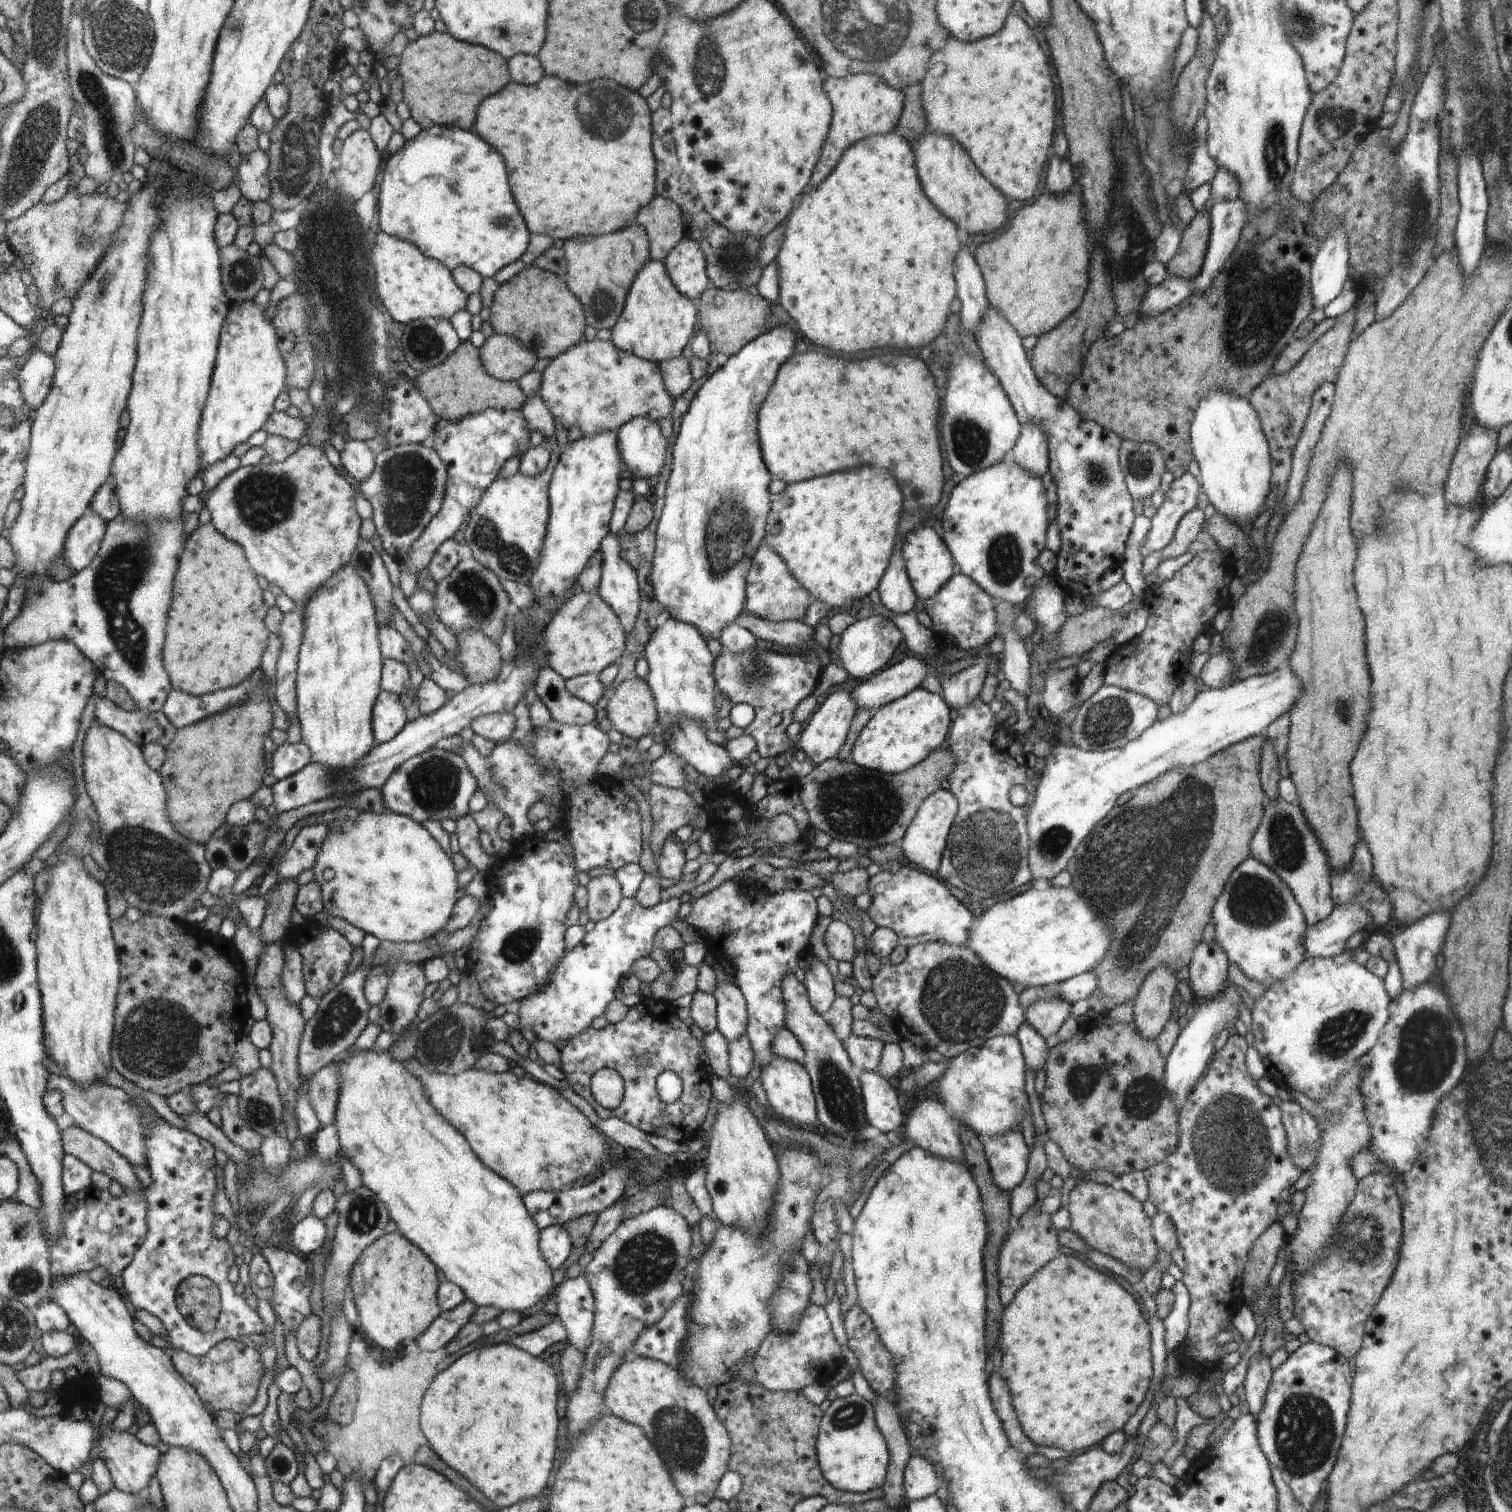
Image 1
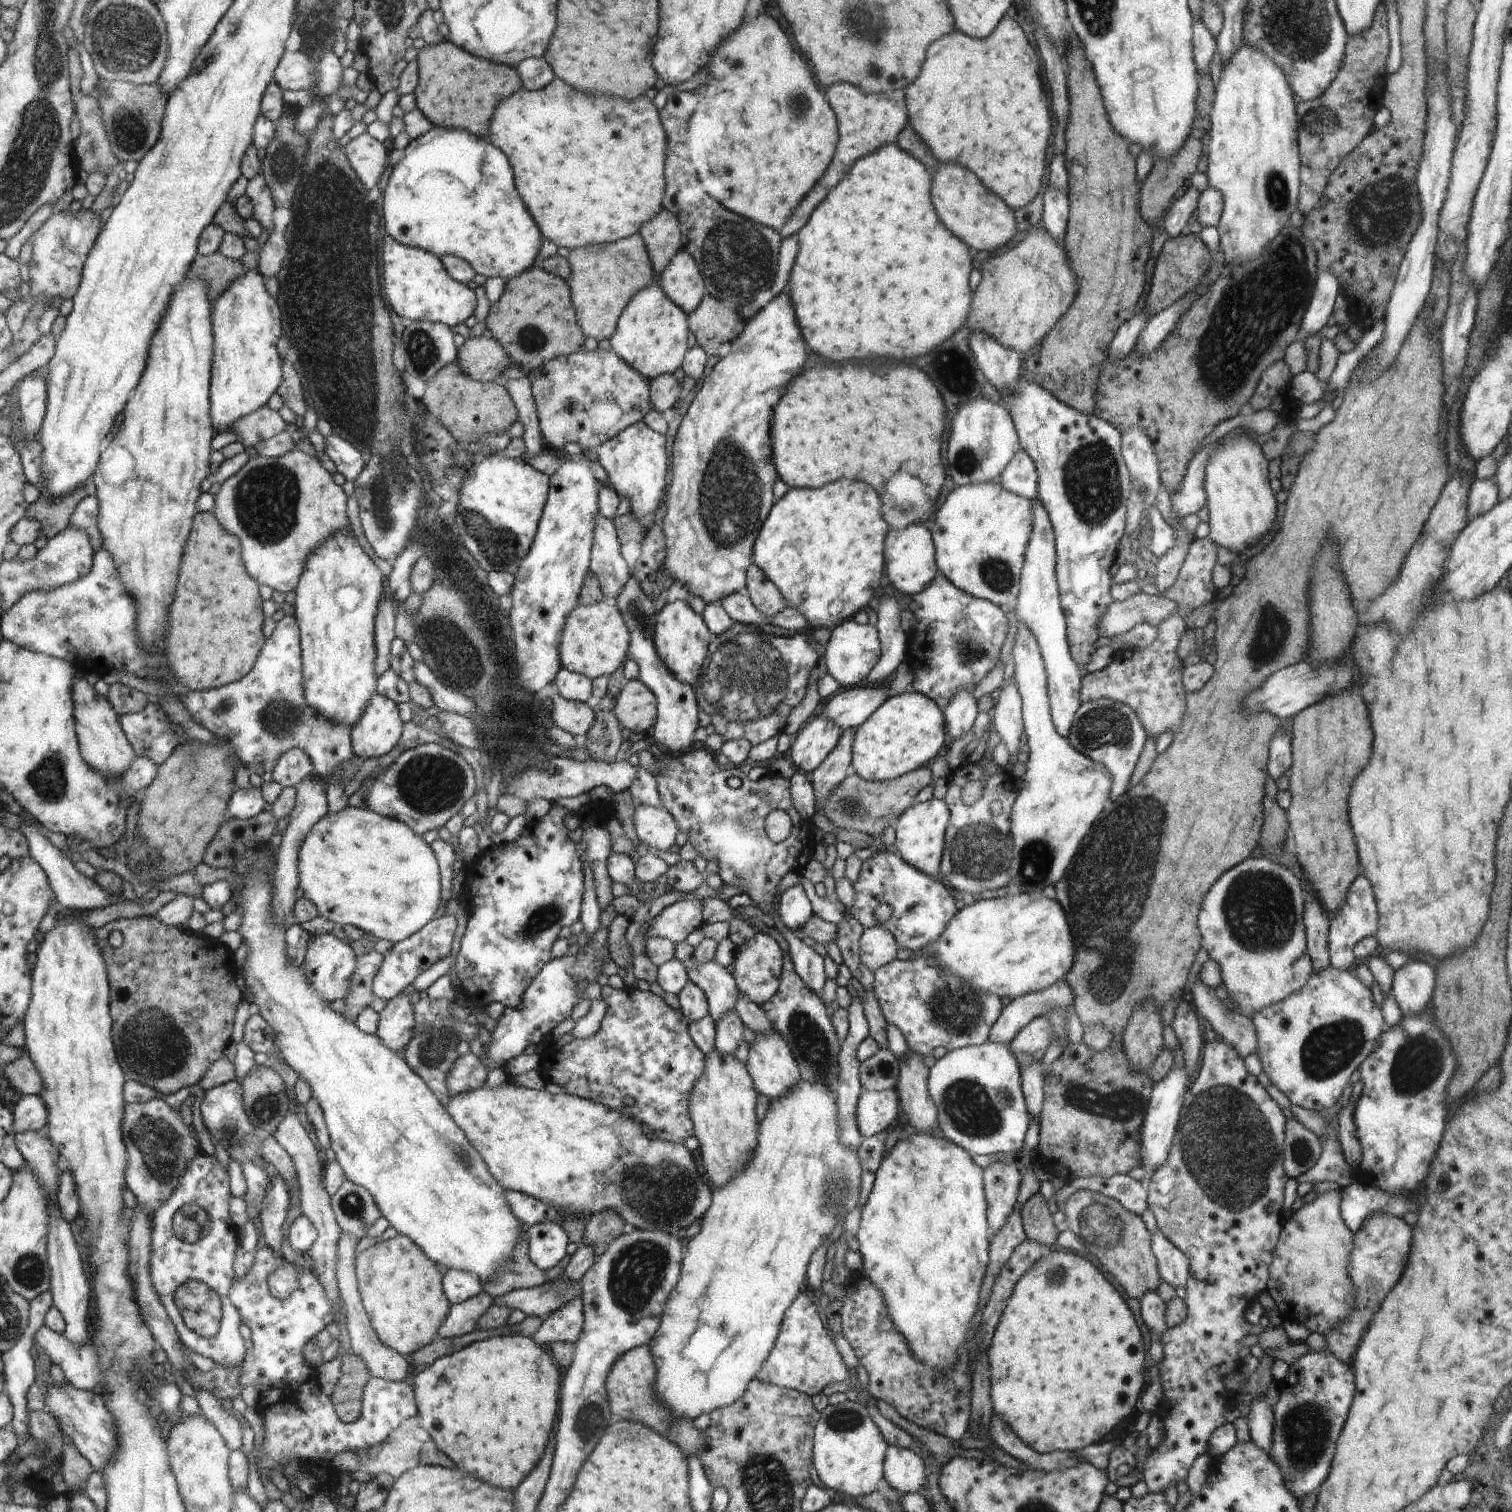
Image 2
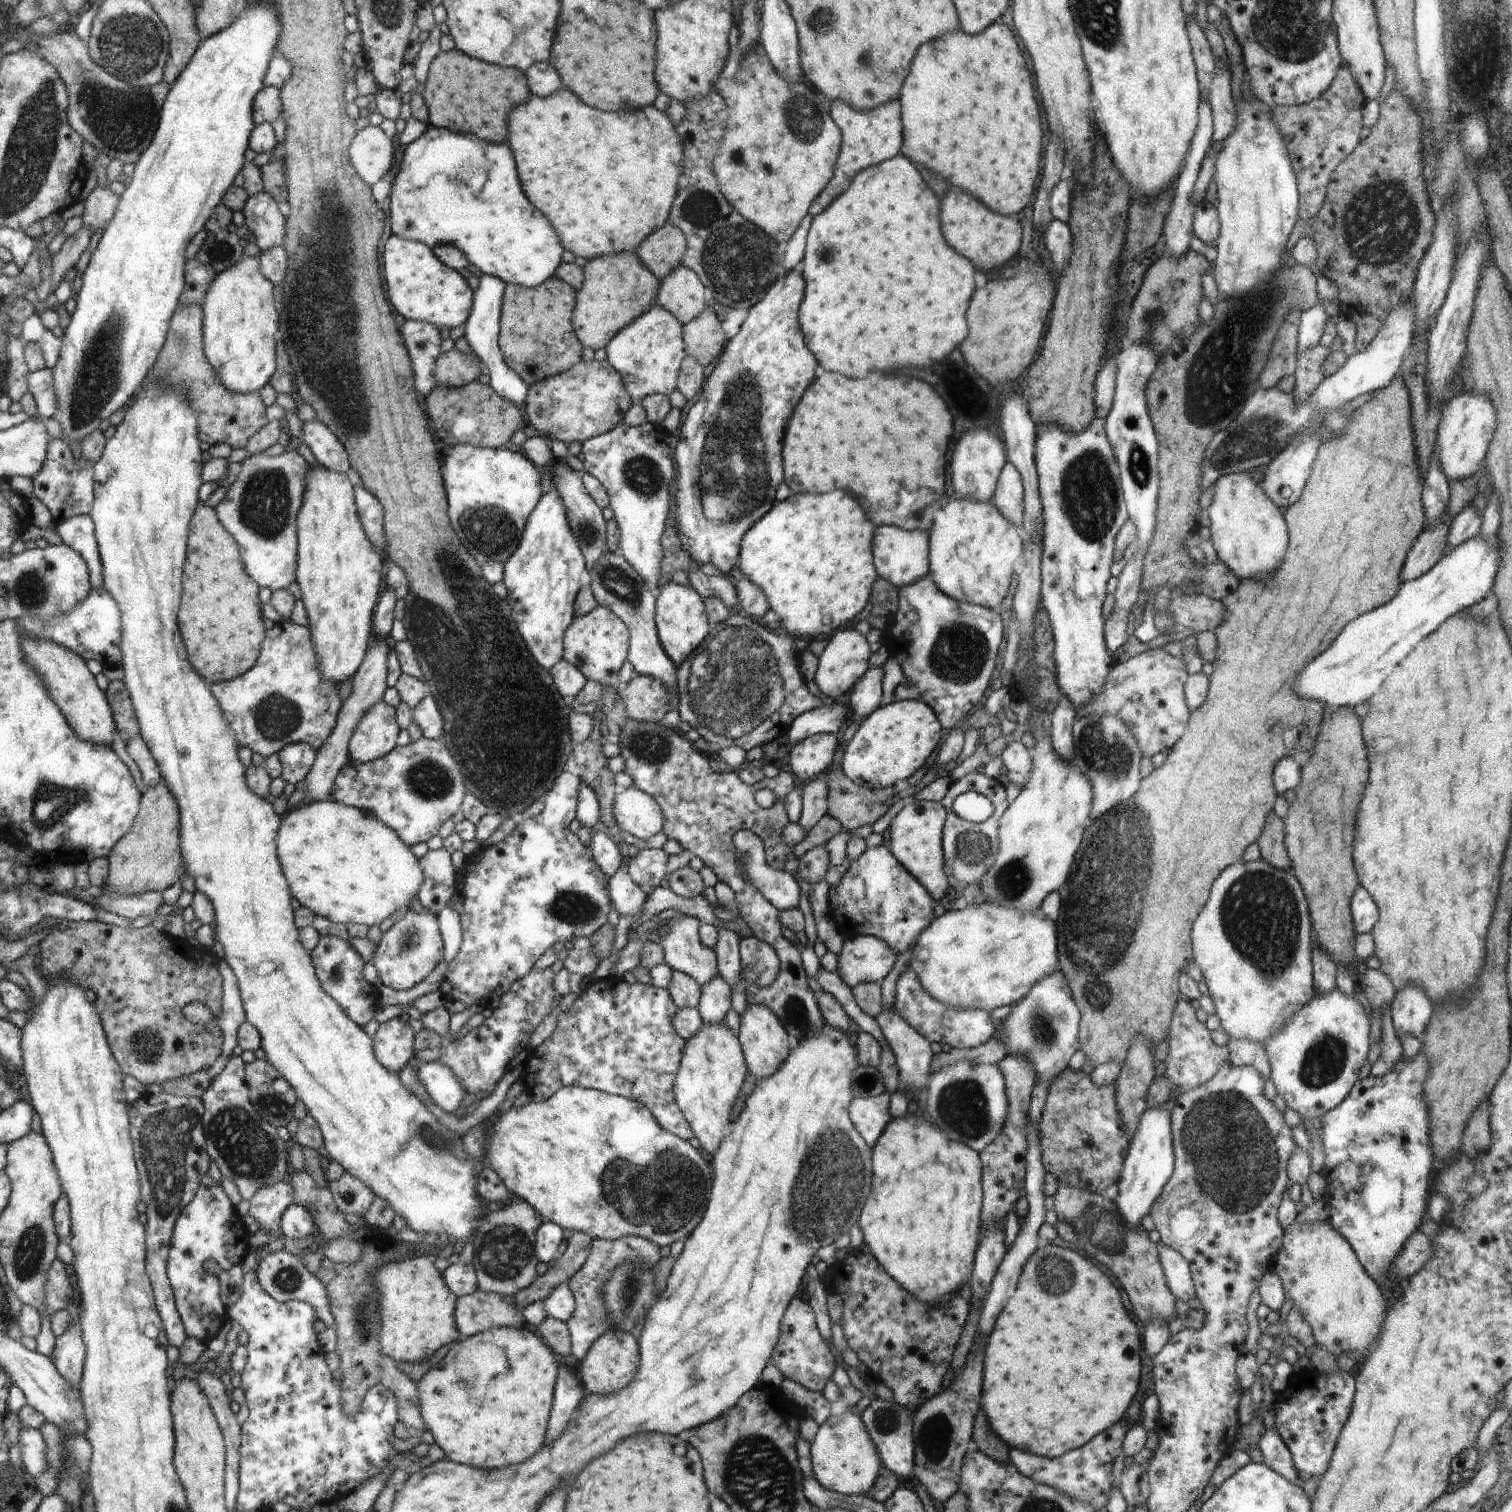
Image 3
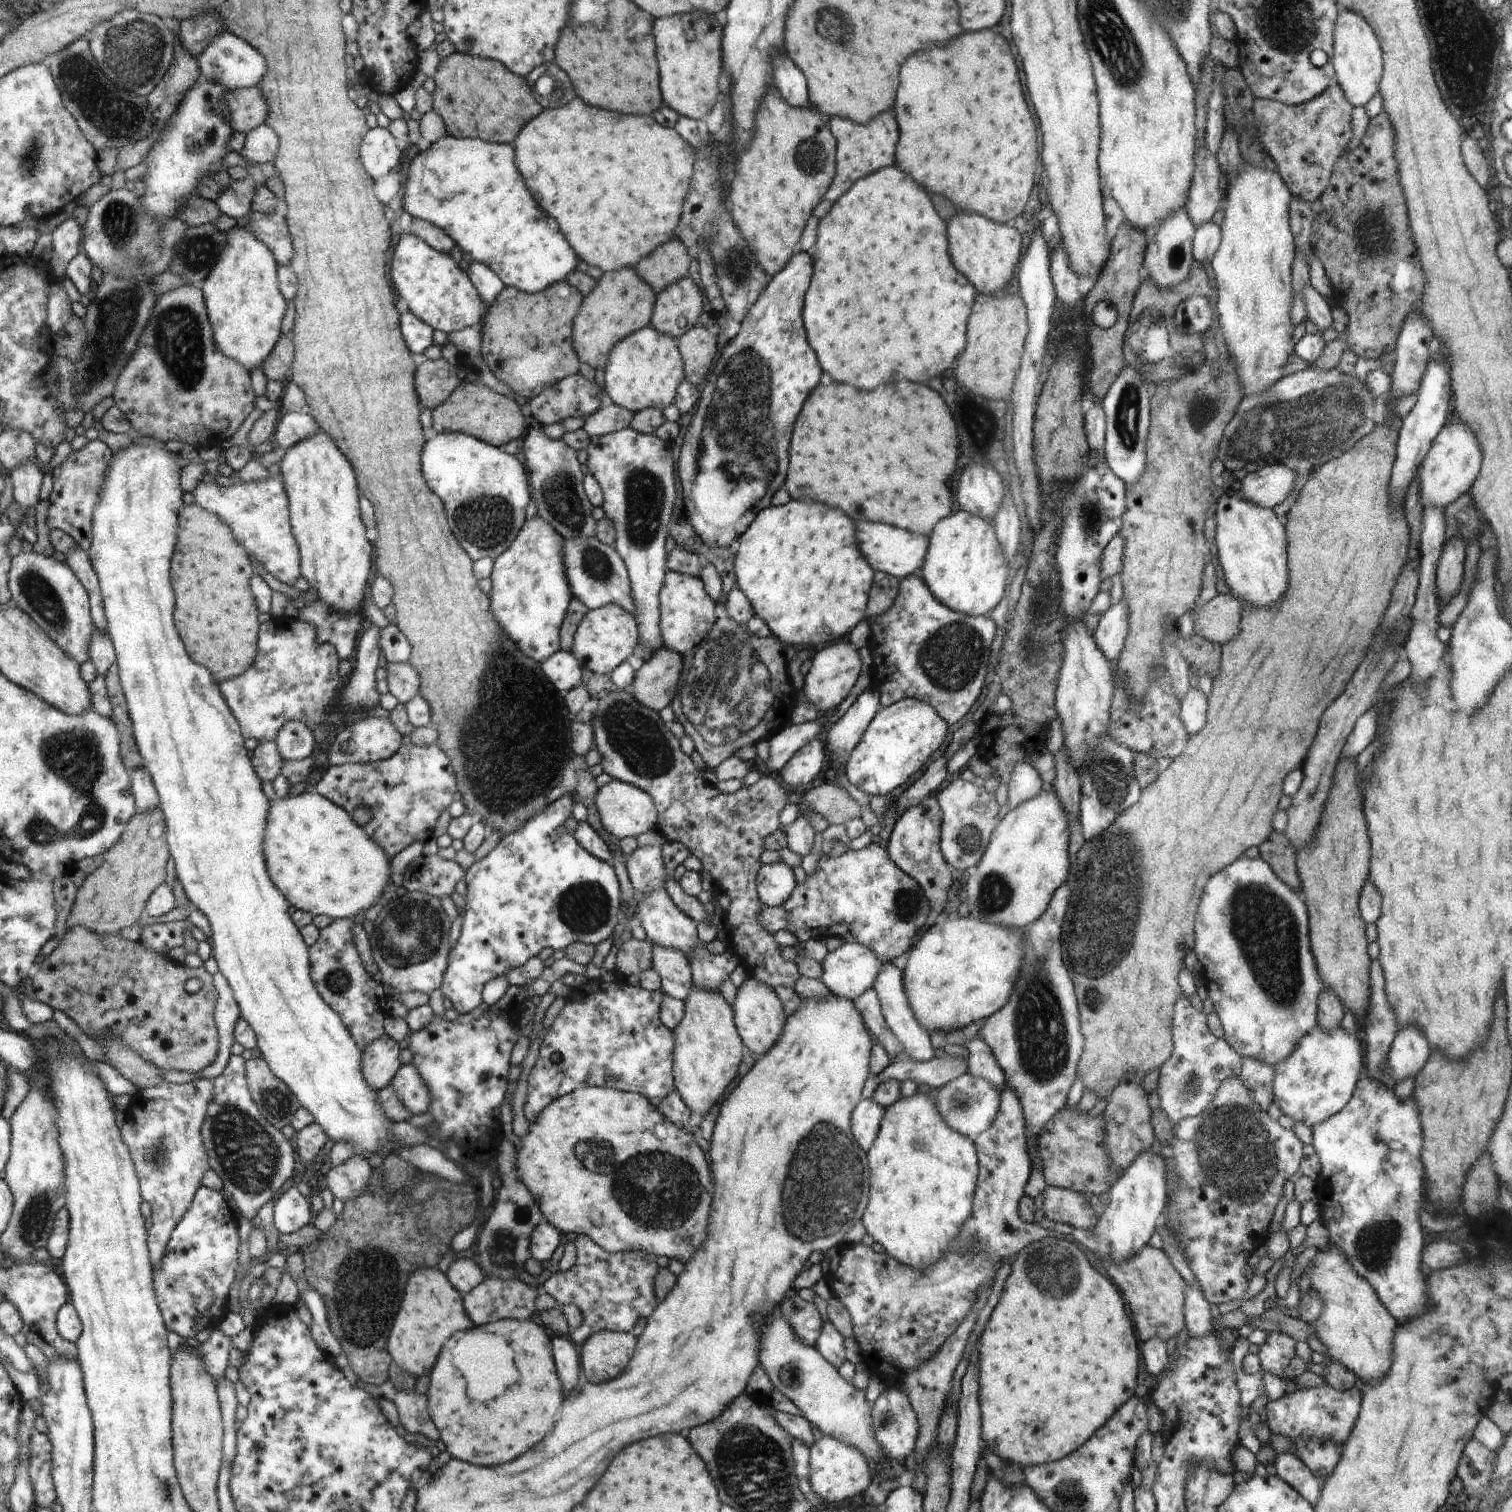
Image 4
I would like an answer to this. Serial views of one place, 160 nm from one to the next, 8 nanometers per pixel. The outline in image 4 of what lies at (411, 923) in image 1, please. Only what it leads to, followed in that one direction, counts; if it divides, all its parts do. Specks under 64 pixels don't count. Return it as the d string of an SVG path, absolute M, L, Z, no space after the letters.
M314 790L273 802L267 824L265 853L270 876L289 904L297 910L310 912L313 916L328 916L334 921L348 920L359 912L367 912L377 904L385 887L392 882L392 859L383 847L370 840L343 807L336 806Z

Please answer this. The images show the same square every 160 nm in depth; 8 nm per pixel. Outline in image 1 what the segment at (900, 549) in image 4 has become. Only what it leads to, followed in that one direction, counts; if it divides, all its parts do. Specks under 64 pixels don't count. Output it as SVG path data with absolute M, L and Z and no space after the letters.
M916 527L904 538L901 546L904 566L915 595L922 600L930 600L954 575L954 558L944 542L932 527Z

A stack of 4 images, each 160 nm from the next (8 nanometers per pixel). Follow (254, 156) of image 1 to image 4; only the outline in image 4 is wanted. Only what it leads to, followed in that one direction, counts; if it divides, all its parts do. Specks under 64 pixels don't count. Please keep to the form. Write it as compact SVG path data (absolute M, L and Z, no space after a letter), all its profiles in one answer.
M253 211L245 220L246 230L264 242L282 266L289 266L292 260L292 244L290 244L290 232L286 220L278 212L266 214L266 212Z

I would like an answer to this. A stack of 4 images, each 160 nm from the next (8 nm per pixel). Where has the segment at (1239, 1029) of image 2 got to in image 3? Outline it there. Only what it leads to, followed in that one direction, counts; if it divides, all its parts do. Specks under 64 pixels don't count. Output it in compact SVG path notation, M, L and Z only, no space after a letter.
M1230 1039L1227 1044L1230 1053L1230 1062L1235 1067L1255 1068L1264 1082L1271 1076L1268 1056L1263 1044L1248 1039Z

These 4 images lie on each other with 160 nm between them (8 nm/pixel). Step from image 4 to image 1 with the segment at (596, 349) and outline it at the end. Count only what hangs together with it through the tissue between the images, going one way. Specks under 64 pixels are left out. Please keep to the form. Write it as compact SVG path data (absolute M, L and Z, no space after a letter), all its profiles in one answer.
M635 223L601 237L588 235L566 239L563 248L566 260L568 260L565 274L568 277L568 286L571 287L572 294L580 298L580 302L583 303L584 310L587 311L587 322L597 330L602 328L611 330L622 314L628 291L636 275L650 261L650 238L647 231L643 226Z

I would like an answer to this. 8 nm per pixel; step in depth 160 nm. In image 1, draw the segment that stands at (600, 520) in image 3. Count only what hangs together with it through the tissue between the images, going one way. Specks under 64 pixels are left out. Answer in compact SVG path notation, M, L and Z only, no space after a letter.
M609 532L599 546L601 579L597 593L610 604L629 633L638 615L640 590L636 581L636 571L620 555L620 535Z

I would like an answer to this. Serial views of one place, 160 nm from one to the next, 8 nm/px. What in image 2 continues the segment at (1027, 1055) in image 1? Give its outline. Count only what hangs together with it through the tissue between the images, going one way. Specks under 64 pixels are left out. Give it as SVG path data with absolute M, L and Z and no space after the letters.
M1042 1061L1032 1063L1021 1072L1021 1087L1030 1120L1040 1120L1044 1100L1044 1083Z

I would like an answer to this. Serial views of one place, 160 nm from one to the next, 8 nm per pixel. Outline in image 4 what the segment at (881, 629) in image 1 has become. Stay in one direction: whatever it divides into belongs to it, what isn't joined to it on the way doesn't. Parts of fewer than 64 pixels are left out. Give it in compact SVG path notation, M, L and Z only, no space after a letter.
M840 640L832 646L826 646L820 652L816 652L816 655L812 658L812 668L806 674L804 687L801 689L806 696L806 700L816 707L820 716L834 712L834 708L850 694L858 676L861 676L862 662L858 658L858 652L856 652L856 648L852 648L848 644L848 640L844 641L846 642Z

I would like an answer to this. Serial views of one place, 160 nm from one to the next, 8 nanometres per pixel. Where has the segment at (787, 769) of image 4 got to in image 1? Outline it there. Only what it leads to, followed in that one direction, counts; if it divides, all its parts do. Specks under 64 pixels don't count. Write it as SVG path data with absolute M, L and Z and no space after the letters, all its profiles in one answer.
M844 690L840 692L834 692L824 700L824 703L818 707L816 711L813 711L812 715L804 723L803 728L798 735L798 746L797 750L802 750L807 756L807 760L810 761L814 766L822 764L822 762L836 757L848 734L852 719L856 716L856 702L854 695Z

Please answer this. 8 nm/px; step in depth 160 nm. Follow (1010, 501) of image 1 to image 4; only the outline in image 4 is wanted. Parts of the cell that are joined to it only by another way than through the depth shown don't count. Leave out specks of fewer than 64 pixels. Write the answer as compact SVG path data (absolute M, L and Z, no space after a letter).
M959 510L944 518L930 537L923 580L932 596L951 610L979 616L990 614L1006 592L1008 554L1000 542L995 524L987 519Z

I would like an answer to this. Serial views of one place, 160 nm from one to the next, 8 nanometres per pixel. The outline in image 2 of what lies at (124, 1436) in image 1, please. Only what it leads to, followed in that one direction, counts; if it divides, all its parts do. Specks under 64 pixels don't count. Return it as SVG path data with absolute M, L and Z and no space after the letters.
M51 1376L49 1380L51 1383L49 1391L44 1387L43 1389L46 1392L45 1401L53 1410L52 1414L58 1418L64 1433L70 1436L90 1462L93 1462L96 1470L102 1471L119 1452L119 1424L115 1415L108 1409L105 1398L96 1394L94 1390L80 1390L69 1382L58 1386Z

